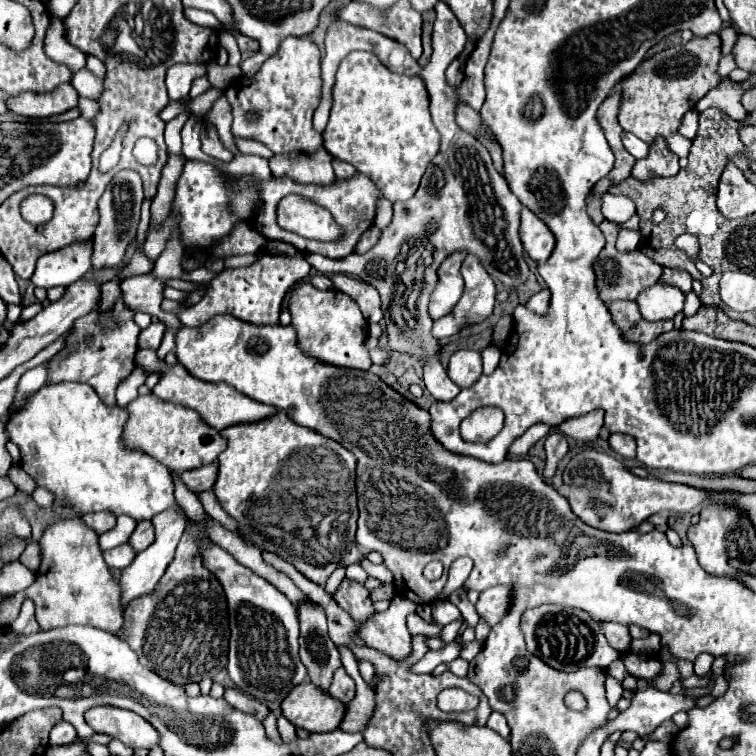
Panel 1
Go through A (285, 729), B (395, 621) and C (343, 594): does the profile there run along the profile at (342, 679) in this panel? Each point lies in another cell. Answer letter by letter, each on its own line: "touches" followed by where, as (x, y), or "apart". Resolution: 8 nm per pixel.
A: apart
B: apart
C: apart

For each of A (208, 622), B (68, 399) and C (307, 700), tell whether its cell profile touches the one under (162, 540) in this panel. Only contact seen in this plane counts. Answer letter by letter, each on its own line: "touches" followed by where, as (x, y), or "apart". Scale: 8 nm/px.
A: touches (159, 578)
B: touches (164, 511)
C: apart

